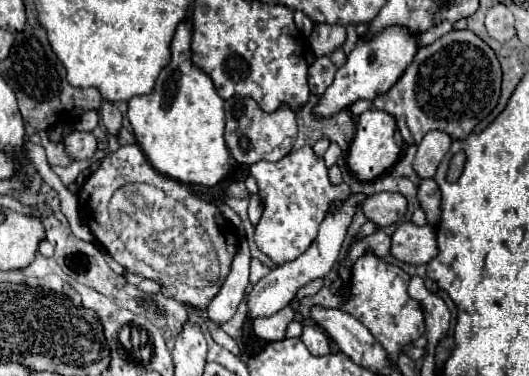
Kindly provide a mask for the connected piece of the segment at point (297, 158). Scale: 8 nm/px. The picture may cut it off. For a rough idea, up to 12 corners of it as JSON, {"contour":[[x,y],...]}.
{"contour":[[308,145],[276,163],[256,161],[264,213],[254,241],[276,265],[314,241],[330,183]]}

